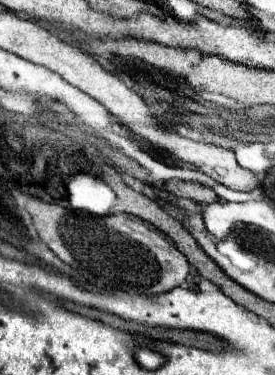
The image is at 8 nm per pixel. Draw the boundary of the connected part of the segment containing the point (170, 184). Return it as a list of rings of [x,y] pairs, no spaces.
[[[168,180],[164,182],[164,188],[168,192],[172,192],[174,196],[178,198],[190,198],[198,204],[210,204],[210,202],[216,202],[218,196],[212,188],[204,186],[204,184],[198,184],[198,182],[182,182],[182,180]]]

